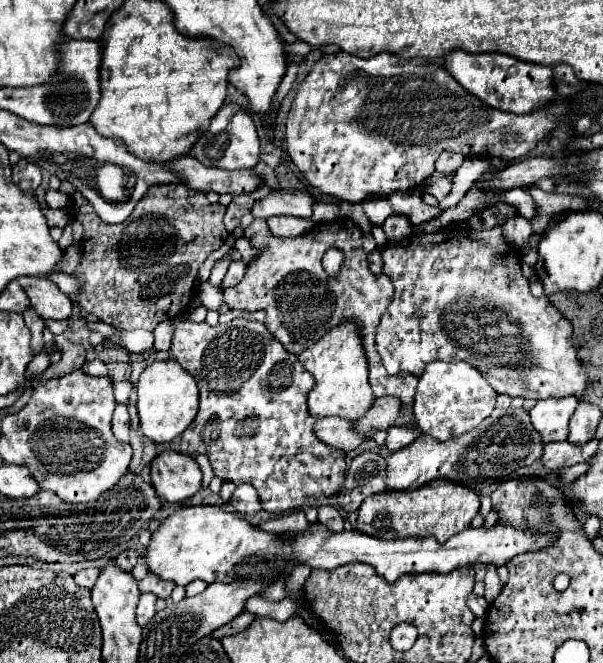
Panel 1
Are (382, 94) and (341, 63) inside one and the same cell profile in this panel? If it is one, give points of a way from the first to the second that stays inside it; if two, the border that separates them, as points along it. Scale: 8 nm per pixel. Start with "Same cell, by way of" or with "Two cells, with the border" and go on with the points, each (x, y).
Same cell, by way of (359, 79)

